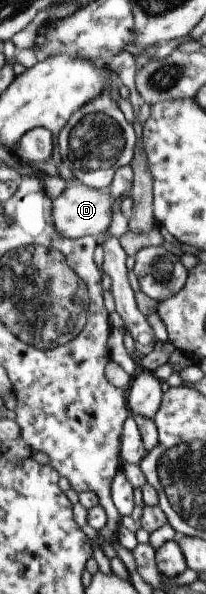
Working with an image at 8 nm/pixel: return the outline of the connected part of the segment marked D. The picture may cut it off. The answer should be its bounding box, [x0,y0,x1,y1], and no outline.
[51,182,114,238]

